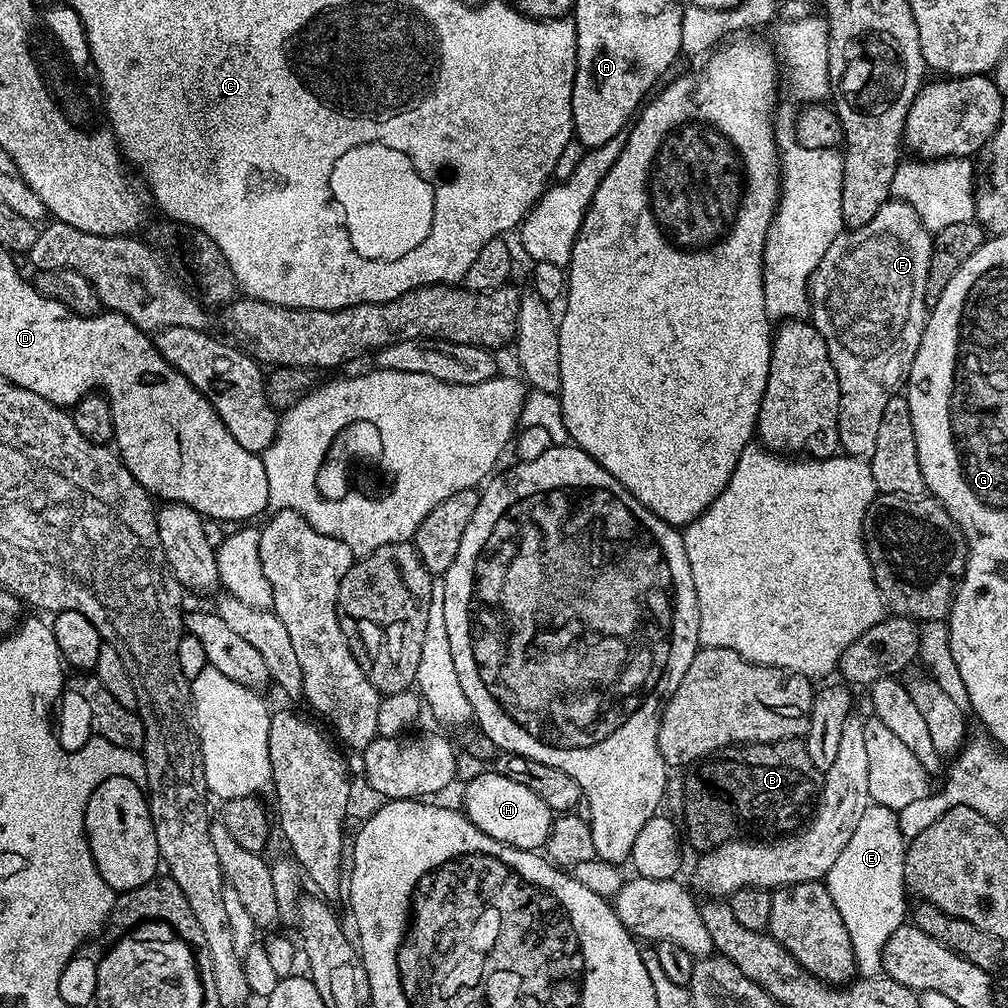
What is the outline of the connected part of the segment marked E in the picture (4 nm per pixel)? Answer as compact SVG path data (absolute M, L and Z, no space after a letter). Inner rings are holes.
M872 802L828 871L828 893L834 898L834 906L838 906L838 914L842 914L842 922L846 922L846 934L850 934L850 946L854 946L856 971L861 977L883 973L886 942L890 942L890 934L904 925L909 915L904 883L905 851L906 841L900 833L896 812Z

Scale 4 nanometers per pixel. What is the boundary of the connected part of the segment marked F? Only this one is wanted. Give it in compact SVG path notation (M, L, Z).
M890 198L880 207L878 214L866 222L866 226L853 228L840 233L834 242L830 242L830 250L822 257L822 262L812 271L808 279L808 298L810 301L810 323L822 334L826 342L826 350L830 350L830 362L834 362L834 370L838 374L840 387L840 409L838 410L838 438L843 455L857 460L868 460L874 454L874 446L878 446L878 425L882 423L882 413L886 410L886 402L897 395L907 385L910 366L914 362L914 354L918 354L918 342L922 342L924 324L928 320L930 305L926 302L926 274L930 270L930 254L932 253L933 233L918 218L916 211L904 200Z

